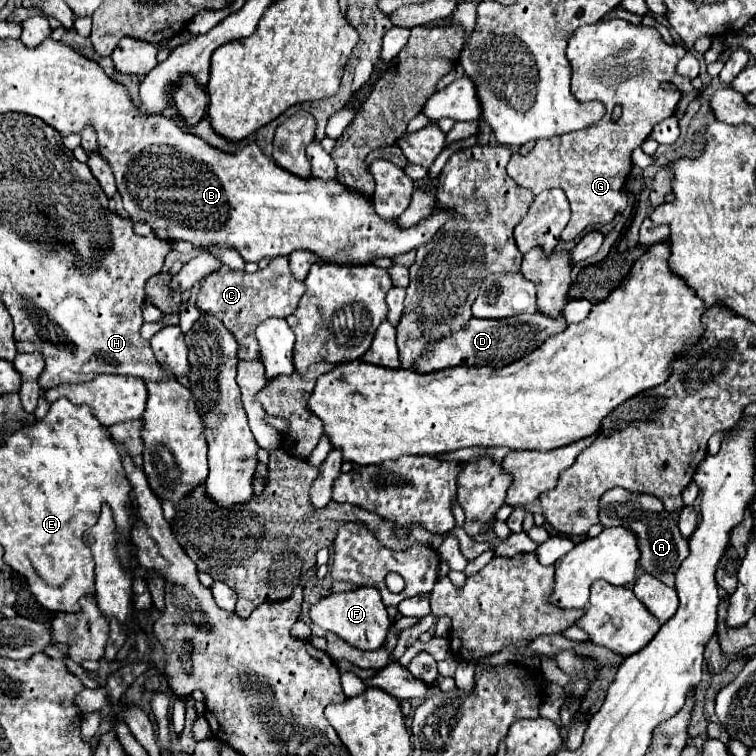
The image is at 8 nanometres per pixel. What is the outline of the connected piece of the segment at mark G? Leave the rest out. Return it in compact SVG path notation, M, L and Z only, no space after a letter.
M624 19L596 21L590 25L578 27L574 35L570 37L566 55L572 65L574 97L582 103L592 101L592 99L602 101L606 105L606 115L602 117L602 121L598 121L594 127L588 127L586 131L574 131L570 135L560 135L558 139L538 141L536 147L526 157L520 157L518 153L514 153L508 163L508 175L520 187L530 189L534 195L550 187L560 187L566 193L570 201L572 217L566 229L562 231L562 241L572 241L580 237L584 229L588 227L612 223L612 219L626 209L628 197L624 191L624 183L632 169L632 151L646 141L646 137L650 135L656 123L674 115L680 95L686 91L692 91L692 85L688 77L680 77L676 73L676 63L686 55L686 49L682 45L666 45L654 27L634 25Z

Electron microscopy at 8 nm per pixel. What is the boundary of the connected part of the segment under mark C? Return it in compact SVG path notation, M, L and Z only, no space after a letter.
M276 257L270 261L266 269L258 269L256 273L232 271L228 265L220 265L220 269L212 271L202 283L198 291L196 307L202 313L214 315L224 323L224 327L238 341L238 359L254 361L258 359L259 345L254 339L254 329L268 317L288 317L290 311L298 305L298 299L304 295L304 281L296 281L290 267L288 257Z

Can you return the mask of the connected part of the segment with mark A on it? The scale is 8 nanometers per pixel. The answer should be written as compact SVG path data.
M620 487L608 491L600 503L600 523L604 527L620 525L632 531L638 539L640 563L644 571L660 579L664 585L674 587L674 575L688 555L688 541L680 535L676 521L658 499L654 499L652 495L634 495L630 491L622 491Z

